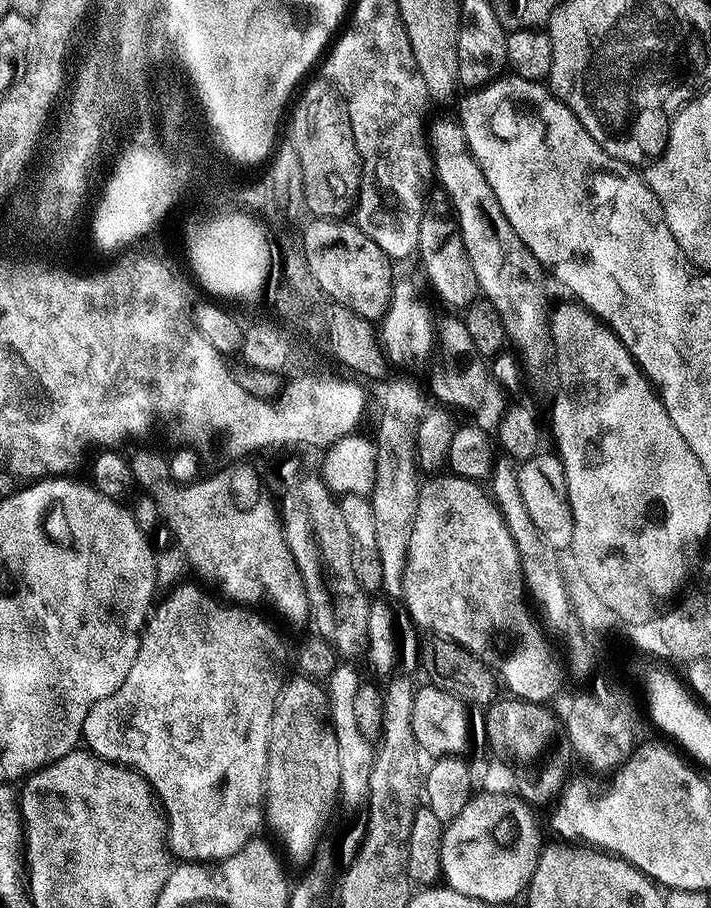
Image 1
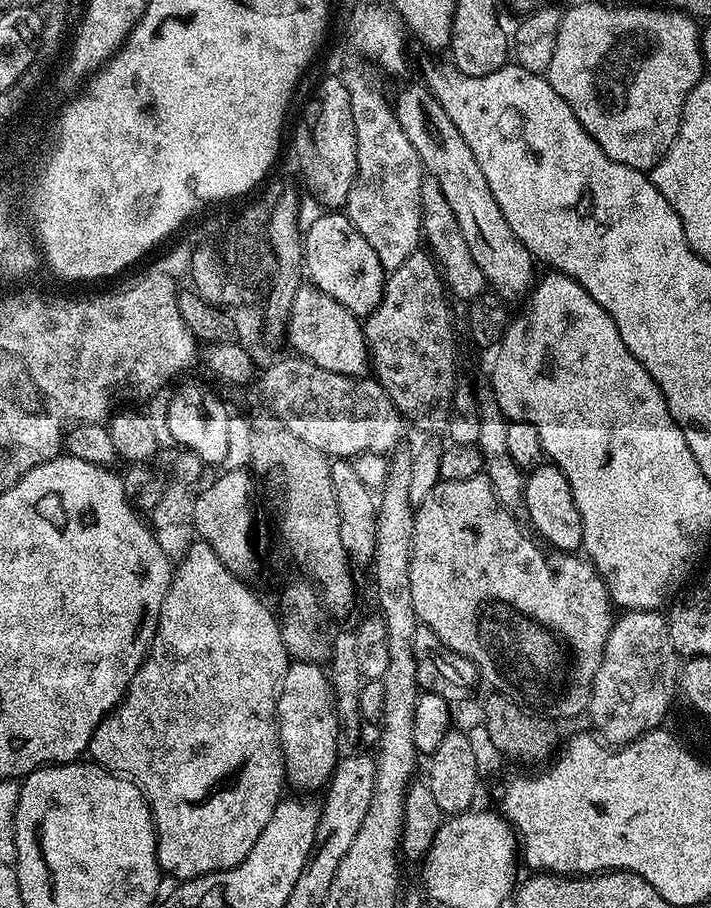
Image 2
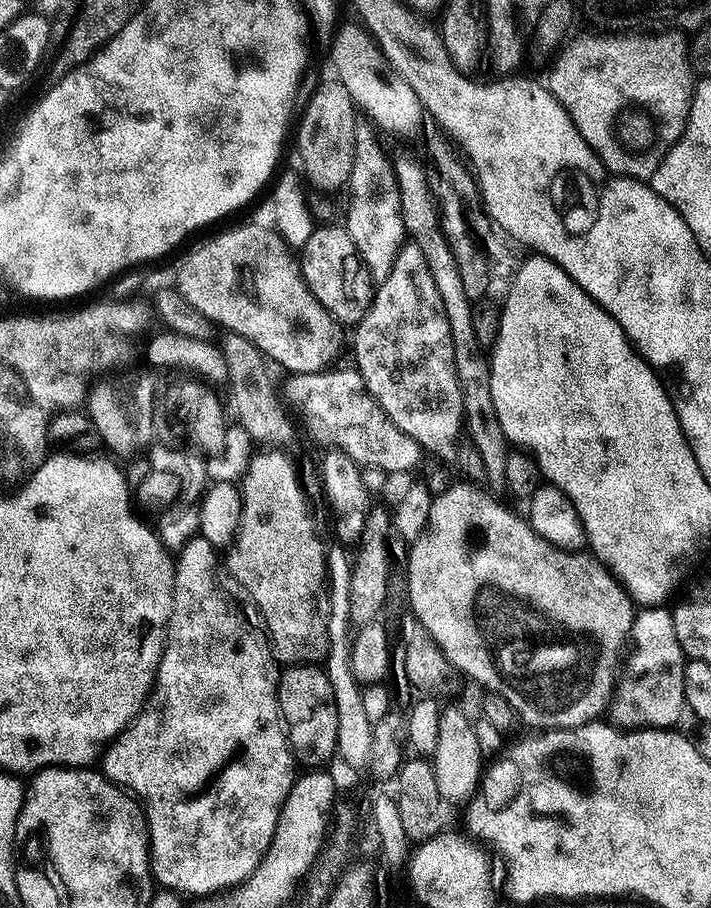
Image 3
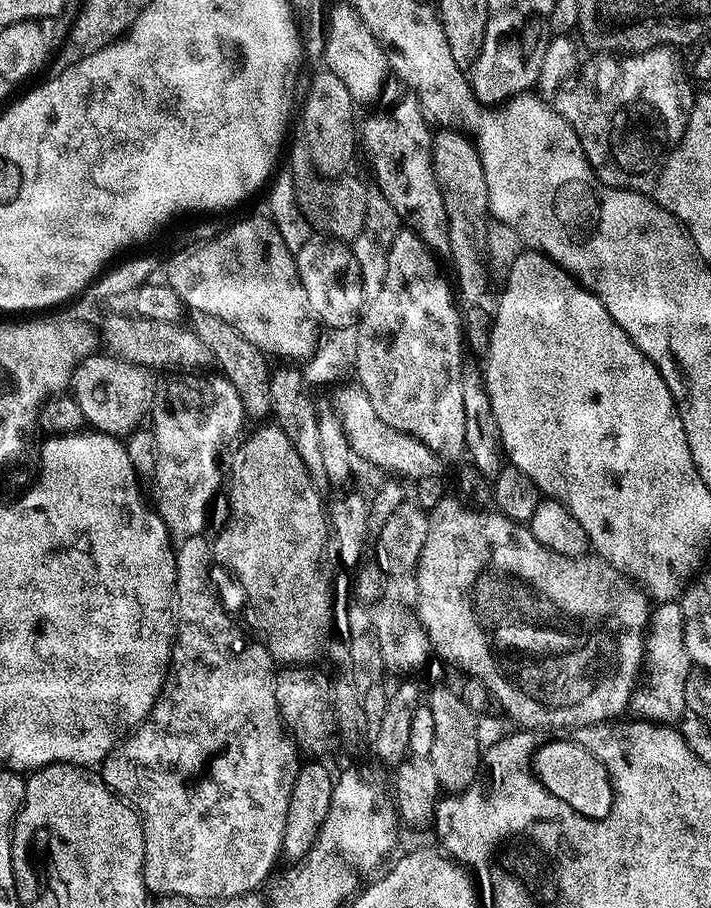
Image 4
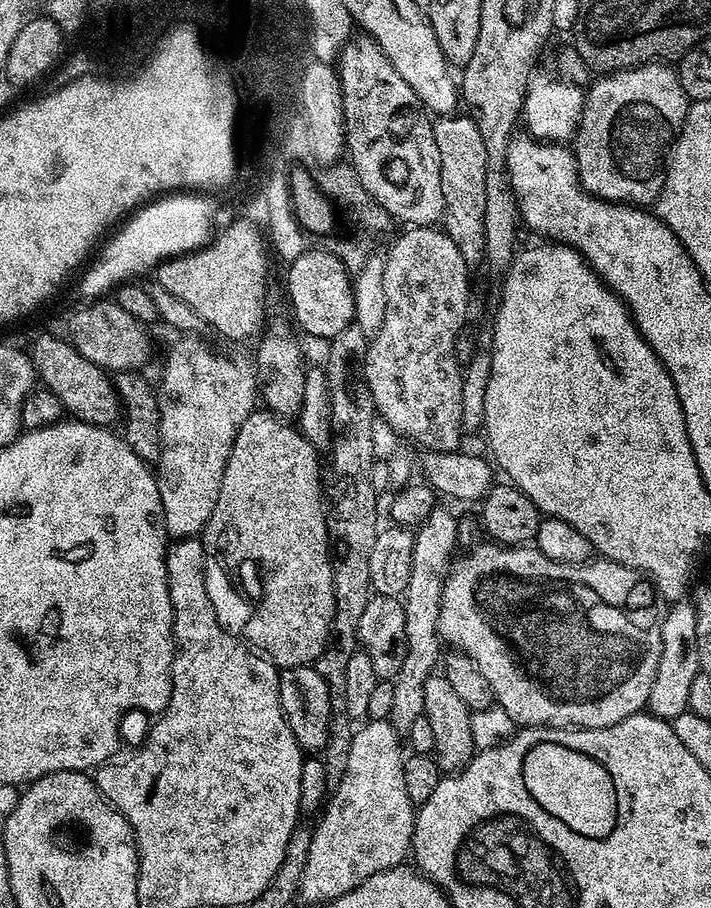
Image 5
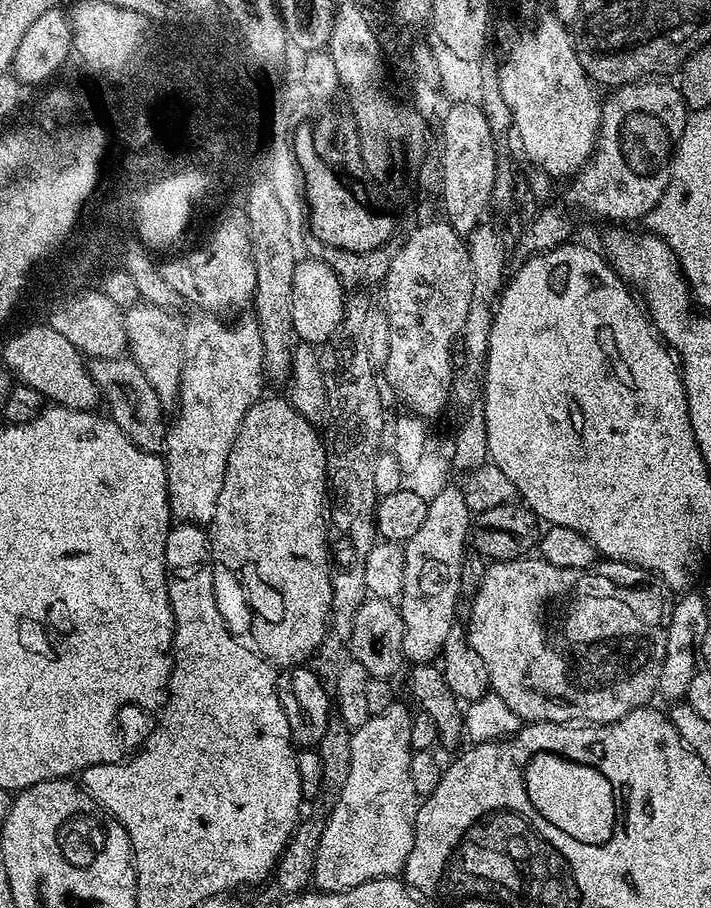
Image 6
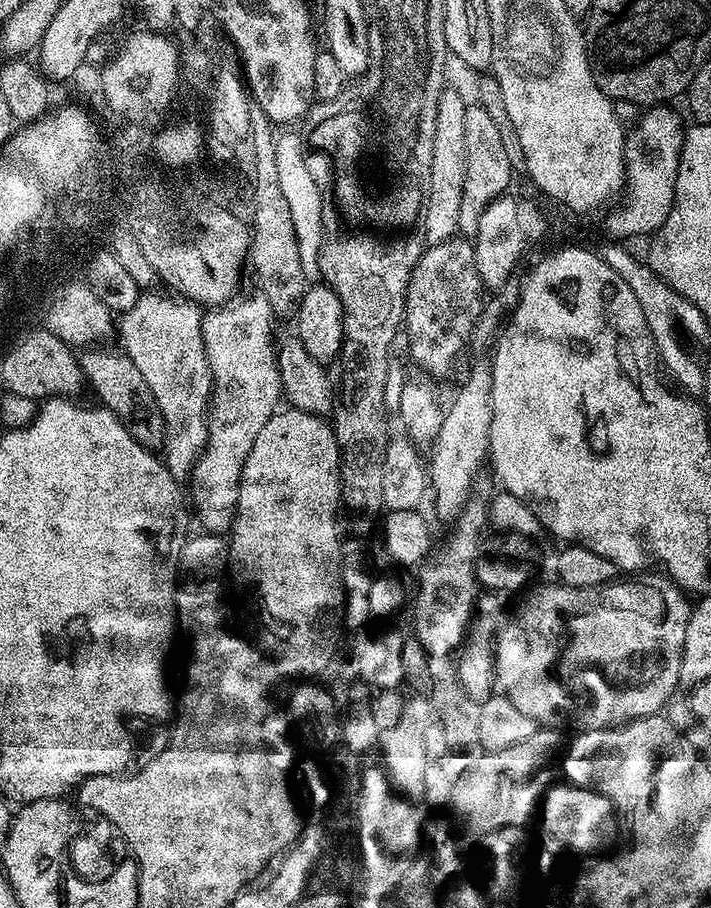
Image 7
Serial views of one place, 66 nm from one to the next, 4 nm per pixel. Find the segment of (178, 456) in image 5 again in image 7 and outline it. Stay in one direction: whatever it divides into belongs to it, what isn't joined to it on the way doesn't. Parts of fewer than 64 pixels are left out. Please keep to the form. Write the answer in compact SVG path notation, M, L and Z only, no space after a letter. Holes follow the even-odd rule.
M260 294L237 295L225 304L209 307L202 315L204 353L212 371L212 399L208 410L208 444L196 459L190 483L192 483L192 500L196 503L196 512L200 515L201 526L204 527L201 529L208 534L224 534L231 529L232 520L236 516L242 466L250 454L250 446L254 446L254 438L258 438L258 430L266 426L273 412L282 404L280 371L274 359L272 318L274 311Z

